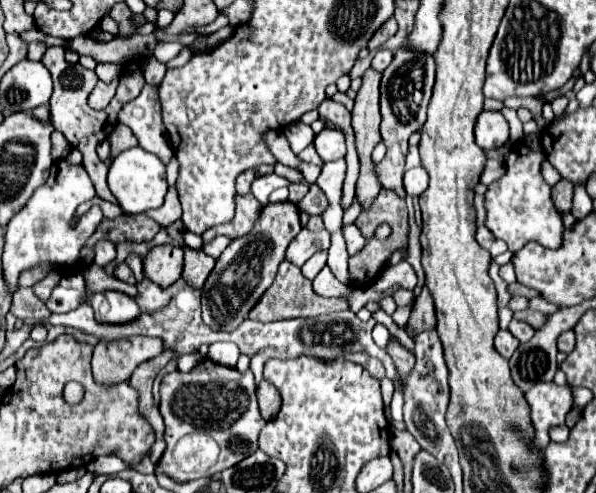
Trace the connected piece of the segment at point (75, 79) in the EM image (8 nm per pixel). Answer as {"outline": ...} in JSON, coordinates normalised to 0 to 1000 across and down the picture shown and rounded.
{"outline":[[[99,93],[79,97],[69,126],[89,154],[89,195],[86,195],[86,215],[82,215],[86,219],[86,252],[89,252],[89,260],[99,264],[116,284],[116,292],[139,312],[139,341],[146,345],[149,361],[156,365],[163,398],[186,410],[186,414],[196,414],[193,398],[186,398],[186,385],[180,377],[180,333],[163,316],[163,296],[193,260],[193,252],[196,252],[193,239],[200,235],[206,211],[213,211],[213,207],[220,207],[220,203],[227,203],[233,195],[233,187],[237,187],[237,178],[243,170],[240,150],[237,150],[237,126],[216,126],[213,130],[213,158],[200,162],[200,178],[196,178],[193,199],[186,203],[183,219],[169,223],[169,227],[149,223],[149,215],[146,215],[146,195],[153,191],[153,183],[163,170],[163,150],[156,142],[143,142],[136,130],[116,130],[109,122],[109,101],[99,97]]]}

